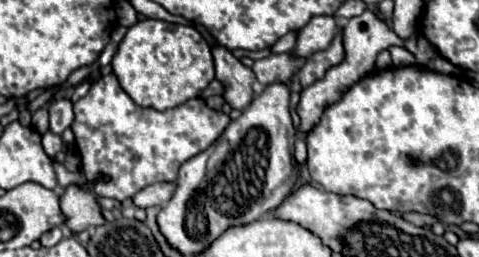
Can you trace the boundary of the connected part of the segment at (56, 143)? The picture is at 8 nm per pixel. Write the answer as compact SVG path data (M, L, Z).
M45 132L43 134L43 150L49 158L53 158L57 152L63 150L63 142L61 142L61 136L55 136L51 132Z

